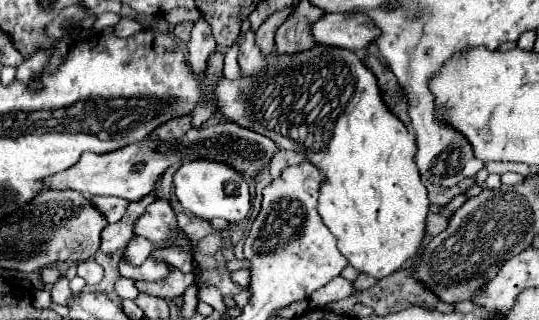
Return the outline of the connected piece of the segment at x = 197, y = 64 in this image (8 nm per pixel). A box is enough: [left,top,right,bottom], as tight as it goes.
[187,20,215,72]

